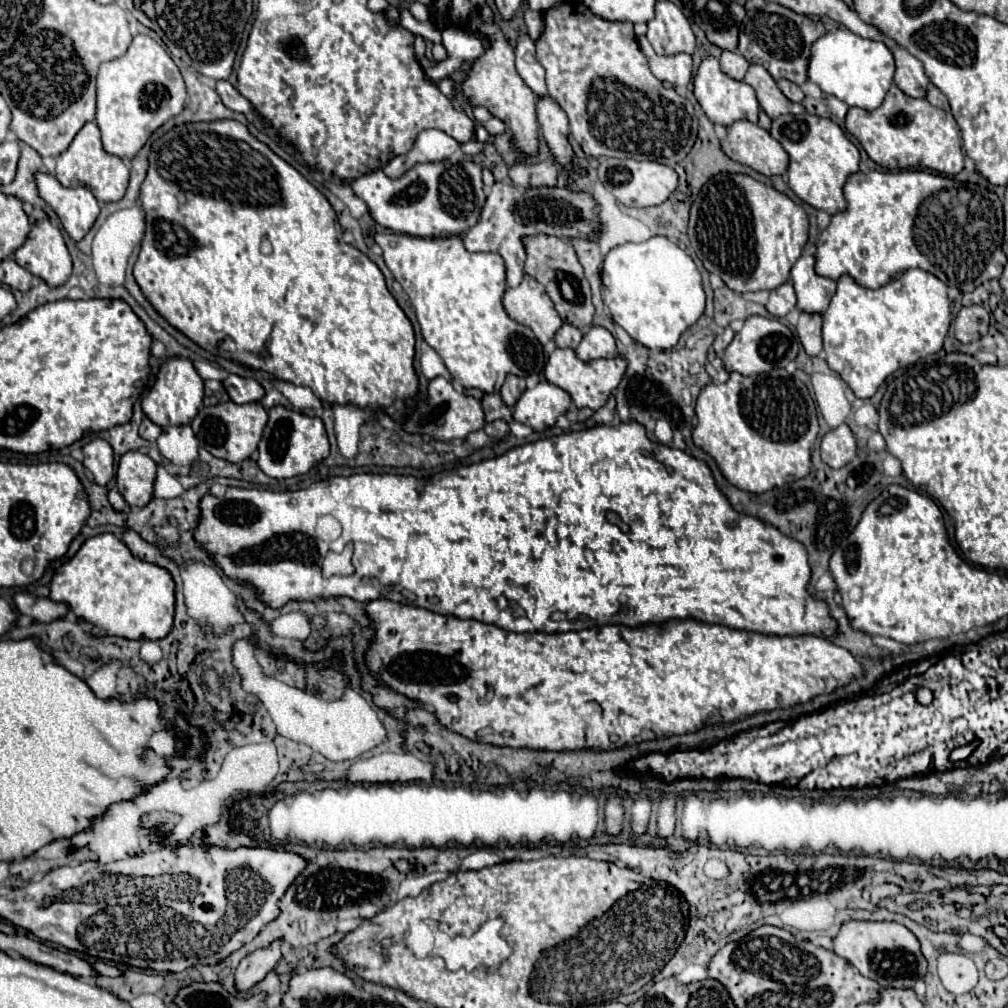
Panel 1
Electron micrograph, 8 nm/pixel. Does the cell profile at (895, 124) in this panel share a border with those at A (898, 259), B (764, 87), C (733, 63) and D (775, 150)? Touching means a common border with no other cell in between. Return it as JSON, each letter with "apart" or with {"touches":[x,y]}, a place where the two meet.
{"A":{"touches":[922,168]},"B":"apart","C":"apart","D":"apart"}

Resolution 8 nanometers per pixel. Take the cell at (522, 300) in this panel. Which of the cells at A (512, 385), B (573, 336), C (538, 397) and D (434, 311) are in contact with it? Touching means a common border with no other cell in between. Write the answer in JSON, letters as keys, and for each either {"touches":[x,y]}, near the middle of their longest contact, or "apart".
{"A":"apart","B":{"touches":[557,331]},"C":"apart","D":{"touches":[517,321]}}

